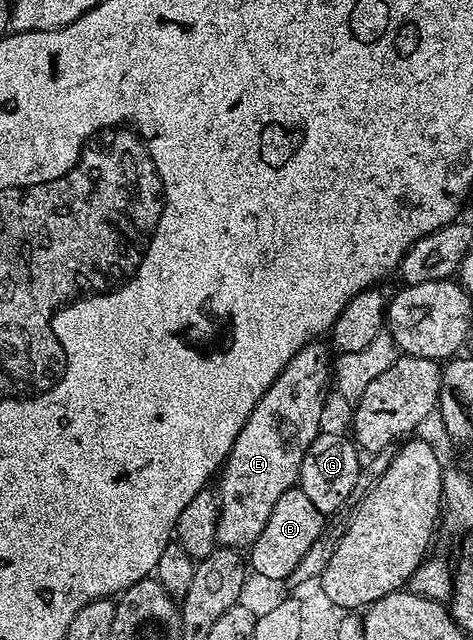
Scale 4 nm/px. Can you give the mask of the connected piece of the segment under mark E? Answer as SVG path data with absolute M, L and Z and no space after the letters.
M315 340L304 345L283 367L283 371L267 387L263 399L255 403L255 411L243 423L243 431L235 439L229 458L220 470L221 482L215 485L217 540L222 546L238 551L248 550L259 531L267 527L267 519L283 491L294 488L301 475L303 455L317 438L327 387L331 381L331 349Z

